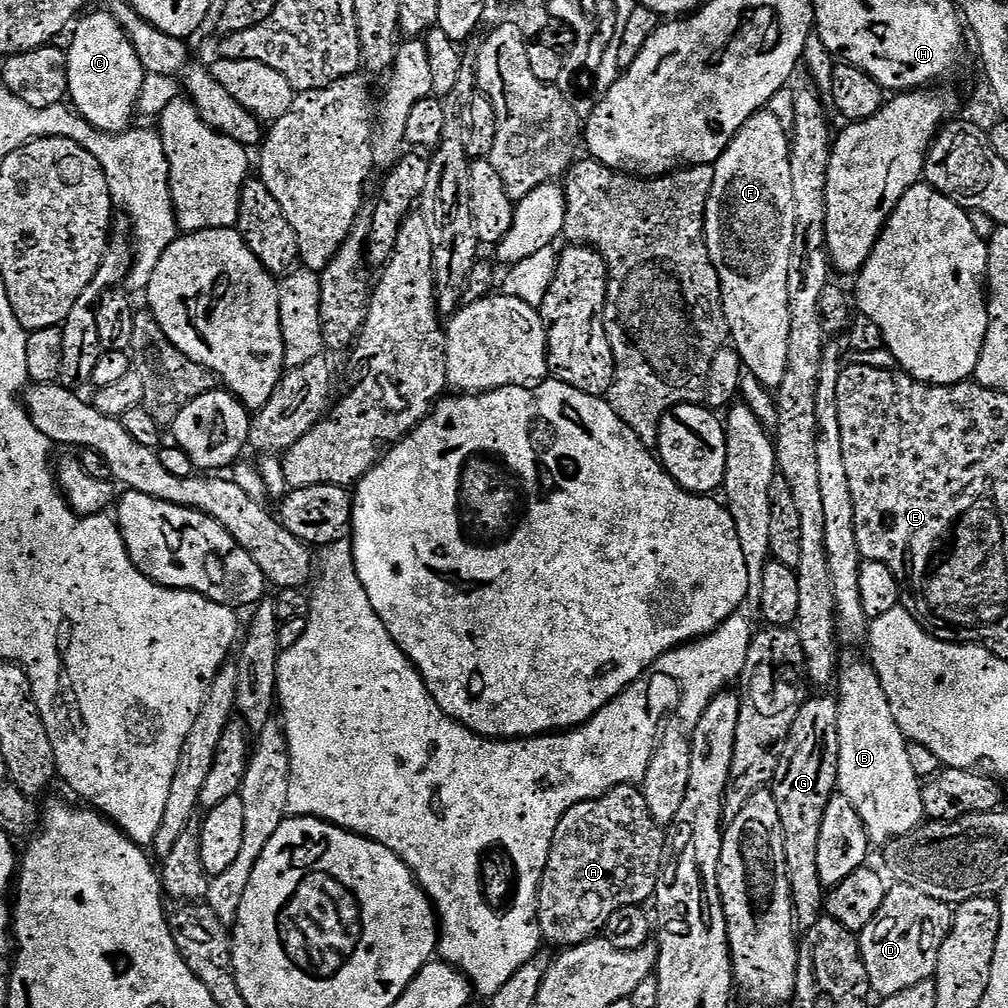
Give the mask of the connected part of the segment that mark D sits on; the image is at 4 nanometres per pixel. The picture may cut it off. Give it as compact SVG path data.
M901 884L893 887L885 895L882 908L878 910L874 922L866 926L866 930L859 933L860 957L866 966L868 975L868 986L873 993L880 995L881 1001L894 998L914 986L922 986L929 983L935 977L938 966L939 951L942 950L943 943L951 933L953 909L947 904L938 902L934 898L926 898L926 894L918 894L910 886Z

